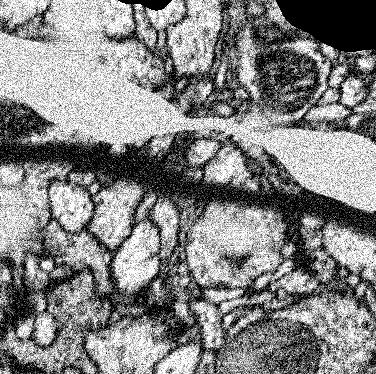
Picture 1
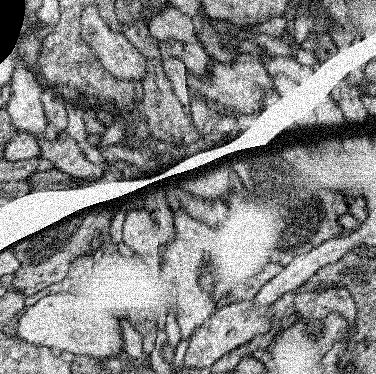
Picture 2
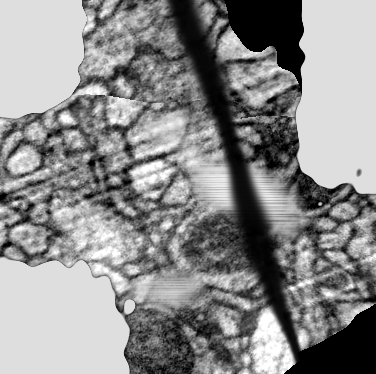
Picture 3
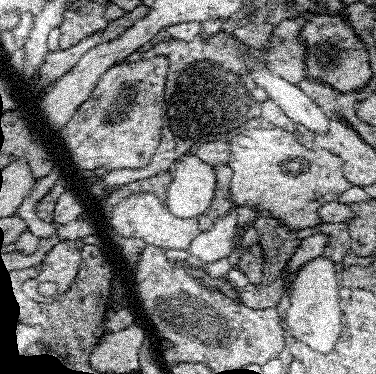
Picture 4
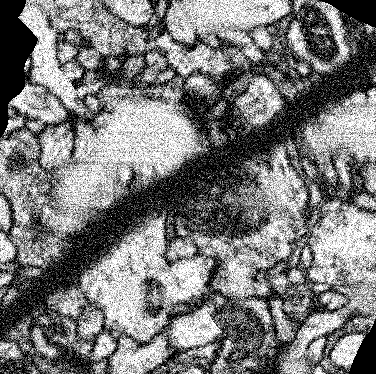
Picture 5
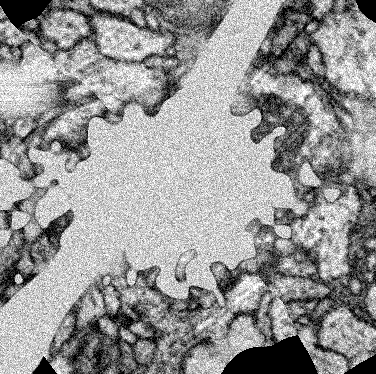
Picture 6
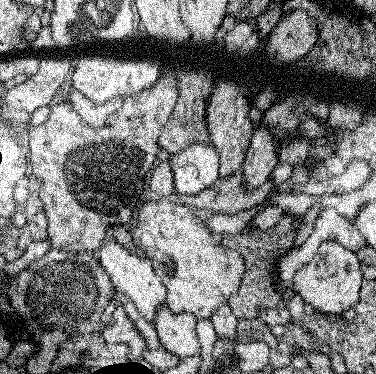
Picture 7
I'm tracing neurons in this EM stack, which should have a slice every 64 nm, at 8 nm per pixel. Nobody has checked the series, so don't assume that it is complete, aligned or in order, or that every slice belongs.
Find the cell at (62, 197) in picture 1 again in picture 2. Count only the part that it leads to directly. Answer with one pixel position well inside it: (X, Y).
(138, 230)

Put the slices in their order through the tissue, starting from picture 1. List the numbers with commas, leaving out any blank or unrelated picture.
1, 3, 6, 7, 5, 4, 2

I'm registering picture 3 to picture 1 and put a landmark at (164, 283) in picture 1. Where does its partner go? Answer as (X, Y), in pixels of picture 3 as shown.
(148, 213)

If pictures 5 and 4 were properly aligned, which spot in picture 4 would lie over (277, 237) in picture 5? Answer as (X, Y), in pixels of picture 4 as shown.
(216, 50)

